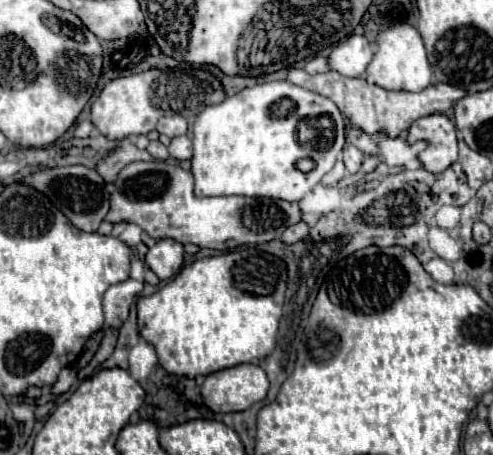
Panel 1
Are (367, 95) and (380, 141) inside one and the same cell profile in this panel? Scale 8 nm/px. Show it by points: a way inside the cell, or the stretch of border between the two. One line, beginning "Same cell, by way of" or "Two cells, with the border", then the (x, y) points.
Two cells, with the border (348, 124), (354, 127), (359, 127), (360, 129), (362, 129), (362, 131), (367, 131), (369, 133), (385, 131), (388, 135), (393, 136), (406, 135)

